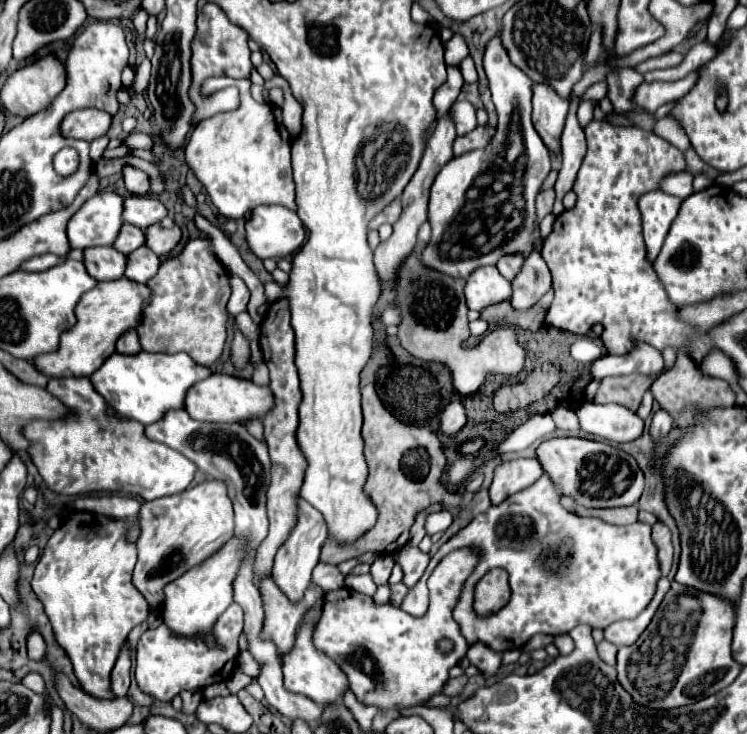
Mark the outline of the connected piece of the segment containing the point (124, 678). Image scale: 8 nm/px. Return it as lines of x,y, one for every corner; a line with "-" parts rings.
128,640
122,644
122,650
120,650
120,656
118,656
118,662
112,670
112,690
118,698
126,696
128,692
128,686
130,686
130,646
128,646

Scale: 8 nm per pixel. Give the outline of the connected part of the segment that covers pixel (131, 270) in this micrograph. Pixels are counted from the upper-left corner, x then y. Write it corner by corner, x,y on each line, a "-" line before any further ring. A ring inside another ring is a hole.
142,246
138,248
138,252
130,252
130,256
126,256
124,276
134,282
146,284
158,272
158,266
160,266
160,258
154,252
150,252
150,248

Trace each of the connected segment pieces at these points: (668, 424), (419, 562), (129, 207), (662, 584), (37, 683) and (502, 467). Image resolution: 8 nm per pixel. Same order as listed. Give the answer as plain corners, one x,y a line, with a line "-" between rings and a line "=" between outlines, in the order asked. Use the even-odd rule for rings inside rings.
656,410
652,416
652,424
650,424
650,434
654,436
654,440
666,438
666,434
674,428
674,418
666,412
666,410
=
406,544
402,550
398,550
398,564
404,570
404,584
408,588
412,588
424,574
426,566
430,562
430,556
424,554
420,548
414,548
410,544
=
130,196
124,200
124,212
122,218
128,224
134,224
138,228
148,228
162,218
166,218
166,208
160,200
150,198
150,196
=
660,578
652,602
650,602
634,620
618,620
618,622
610,624
610,626
604,630
604,638
617,647
634,644
634,642
638,640
638,636
640,636
640,634
646,630
646,626
650,624
650,620
652,620
654,612
658,610
658,606
660,606
664,594
668,592
668,588
670,588
670,580
668,580
668,578
=
30,672
30,674
22,680
22,684
24,684
26,688
34,690
34,692
42,692
42,694
46,694
44,680
42,680
42,676
40,676
40,674
36,674
36,672
=
518,458
498,464
494,470
494,480
490,484
492,504
504,502
510,494
516,494
522,488
534,484
540,476
542,466
536,458

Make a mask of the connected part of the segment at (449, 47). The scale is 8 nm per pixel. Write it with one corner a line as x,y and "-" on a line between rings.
454,34
448,42
446,42
446,64
450,66
460,66
460,62
468,56
468,46
466,46
466,40
464,36
460,34

